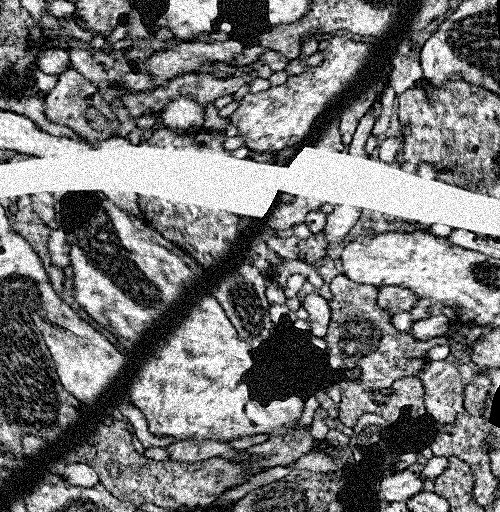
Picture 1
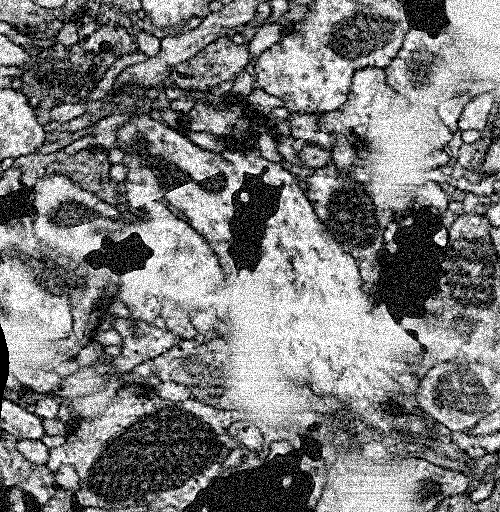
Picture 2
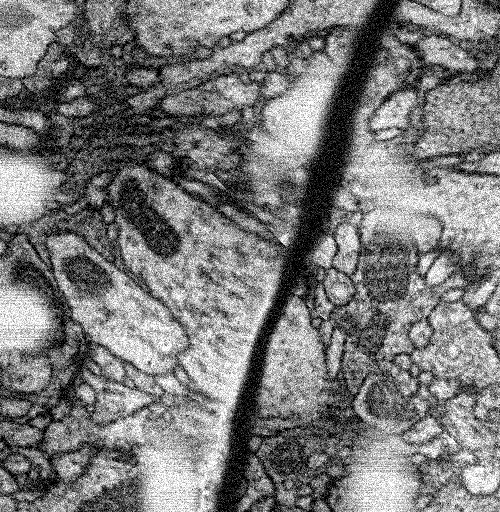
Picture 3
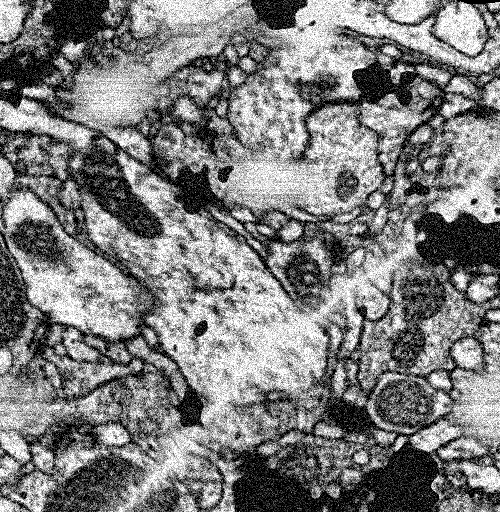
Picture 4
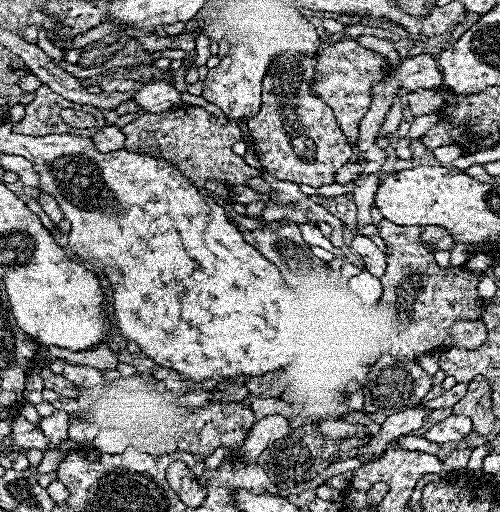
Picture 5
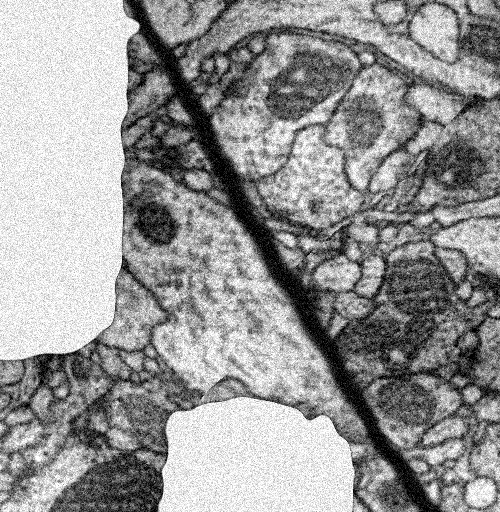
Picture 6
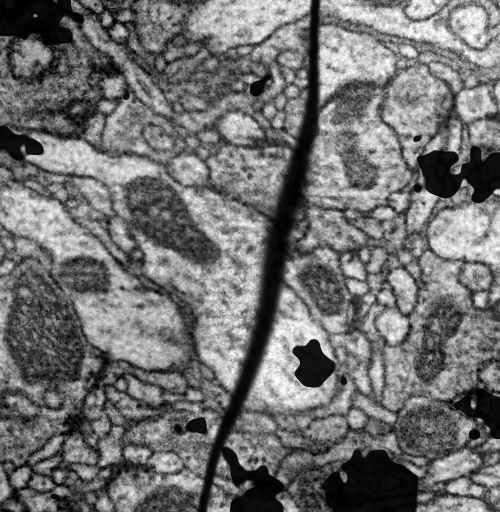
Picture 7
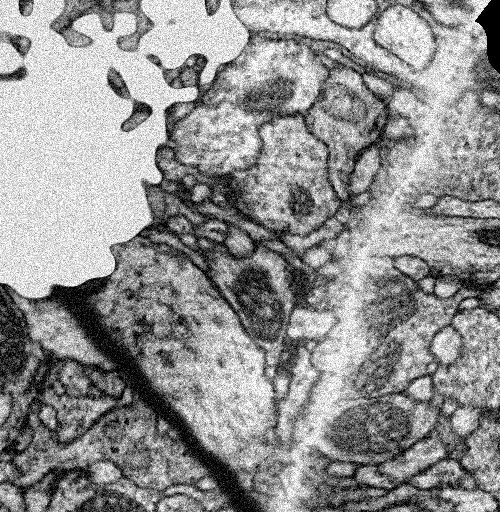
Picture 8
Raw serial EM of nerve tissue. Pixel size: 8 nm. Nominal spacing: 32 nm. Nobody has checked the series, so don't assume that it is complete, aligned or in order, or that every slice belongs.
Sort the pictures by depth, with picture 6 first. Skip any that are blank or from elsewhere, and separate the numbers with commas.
6, 2, 3, 8, 4, 1, 7, 5

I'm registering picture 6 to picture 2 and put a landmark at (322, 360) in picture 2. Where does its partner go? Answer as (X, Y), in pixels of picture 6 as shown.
(293, 369)

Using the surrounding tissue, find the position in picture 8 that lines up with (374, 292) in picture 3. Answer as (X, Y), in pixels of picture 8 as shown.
(378, 323)

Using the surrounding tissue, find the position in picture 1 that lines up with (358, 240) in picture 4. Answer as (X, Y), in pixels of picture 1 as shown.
(294, 264)

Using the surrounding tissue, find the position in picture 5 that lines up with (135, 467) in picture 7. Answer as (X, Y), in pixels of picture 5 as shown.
(83, 448)

